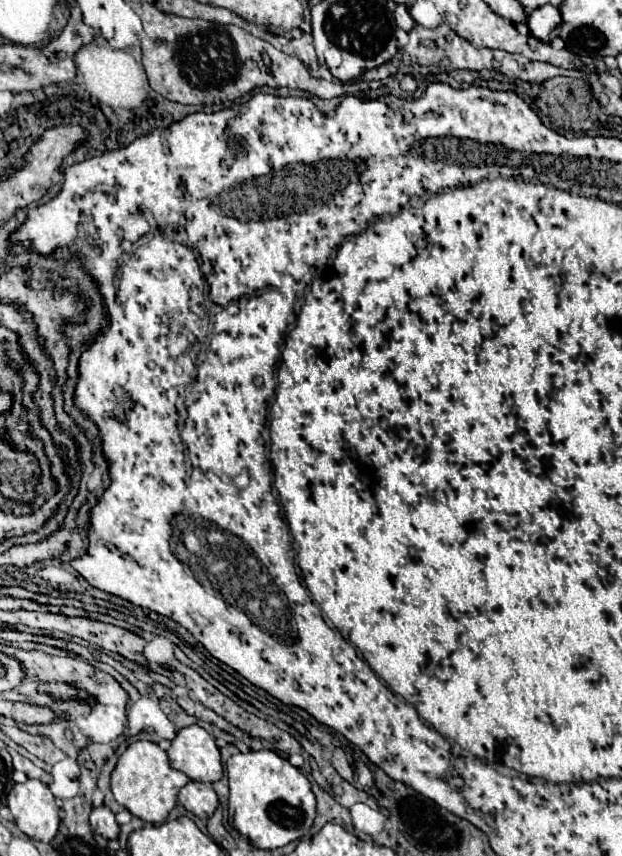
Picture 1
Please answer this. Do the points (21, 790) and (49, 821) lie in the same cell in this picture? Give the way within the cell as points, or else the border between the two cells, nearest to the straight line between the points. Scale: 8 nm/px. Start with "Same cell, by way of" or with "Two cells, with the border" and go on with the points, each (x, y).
Same cell, by way of (33, 811)

